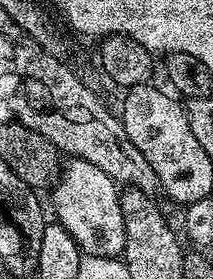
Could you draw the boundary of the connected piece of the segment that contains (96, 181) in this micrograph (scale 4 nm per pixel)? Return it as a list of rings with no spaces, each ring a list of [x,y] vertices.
[[[72,157],[68,162],[70,162],[68,166],[66,163],[62,167],[53,186],[53,191],[55,190],[54,221],[68,230],[84,255],[119,258],[125,248],[125,220],[121,216],[121,204],[119,203],[120,187],[112,178],[105,176],[105,172],[97,168],[97,164],[89,164],[89,160]]]

